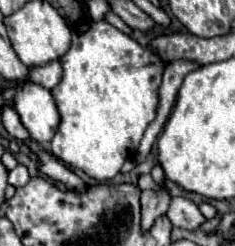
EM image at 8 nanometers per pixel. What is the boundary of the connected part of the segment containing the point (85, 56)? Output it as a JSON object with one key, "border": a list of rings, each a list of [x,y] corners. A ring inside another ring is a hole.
{"border":[[[90,21],[72,29],[70,51],[62,57],[62,85],[52,97],[60,111],[60,125],[50,141],[50,151],[66,165],[84,171],[96,181],[108,181],[120,173],[124,161],[138,149],[146,127],[154,121],[158,109],[158,89],[164,73],[162,61],[132,37],[124,35],[106,21]]]}

